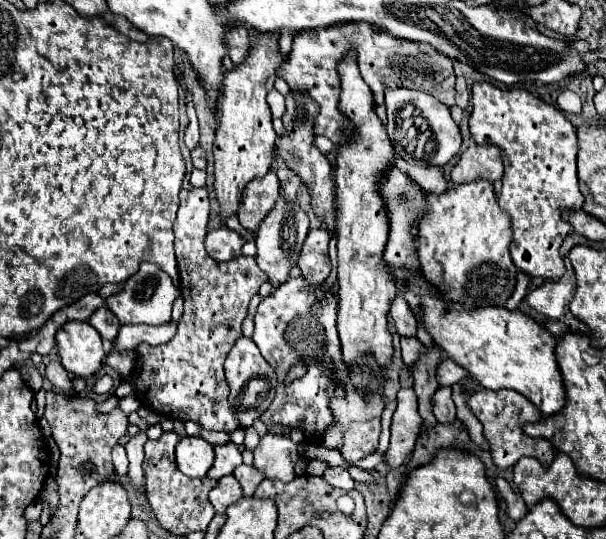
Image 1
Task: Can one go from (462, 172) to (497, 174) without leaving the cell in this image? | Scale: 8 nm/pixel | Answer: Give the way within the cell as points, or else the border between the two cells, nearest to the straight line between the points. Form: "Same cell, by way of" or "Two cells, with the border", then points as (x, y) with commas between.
Same cell, by way of (482, 167)

